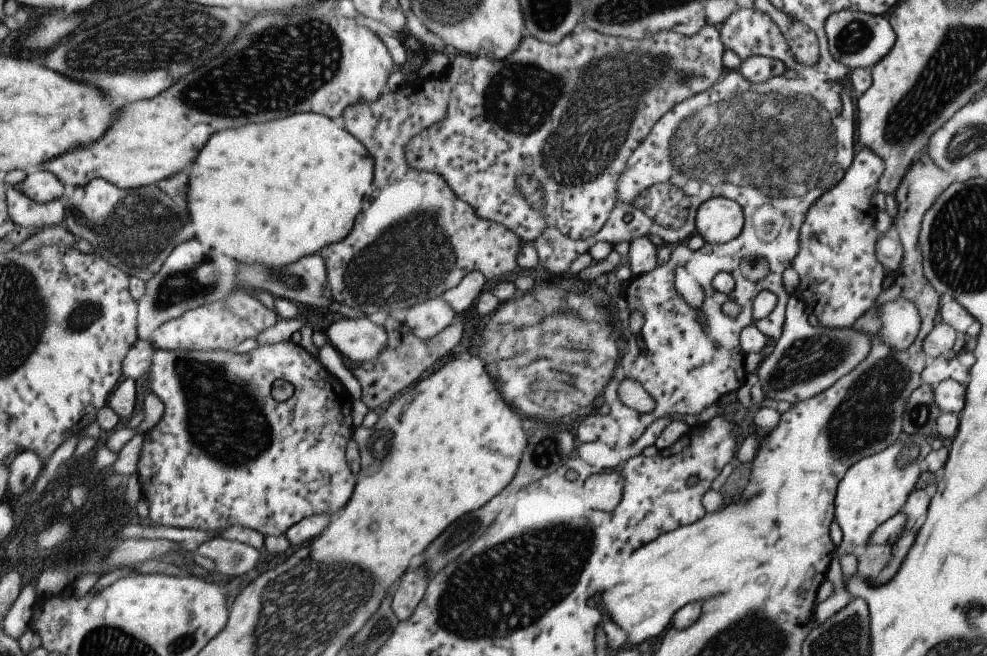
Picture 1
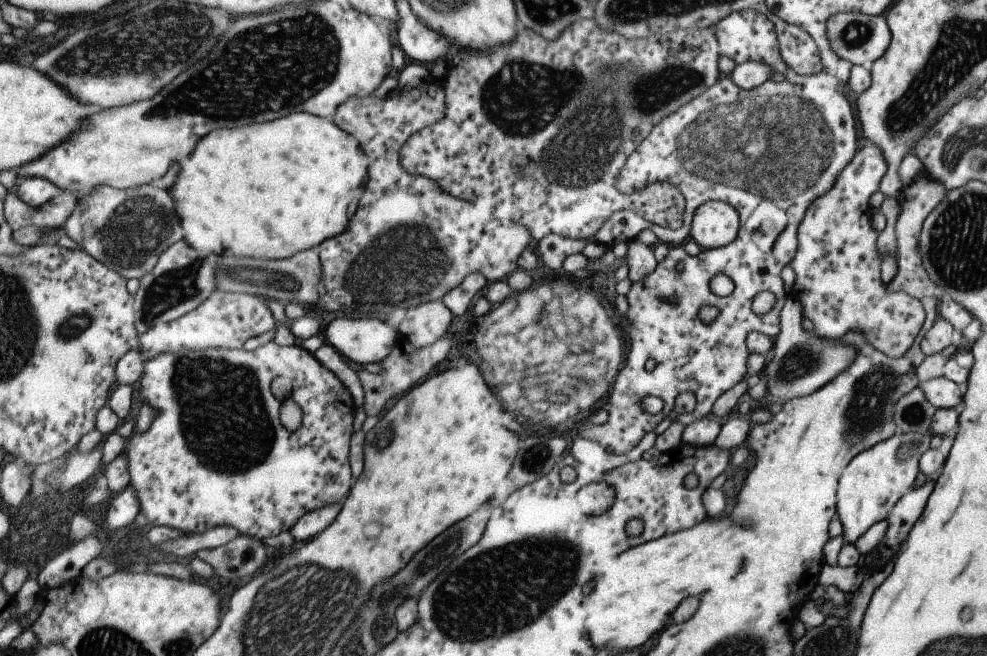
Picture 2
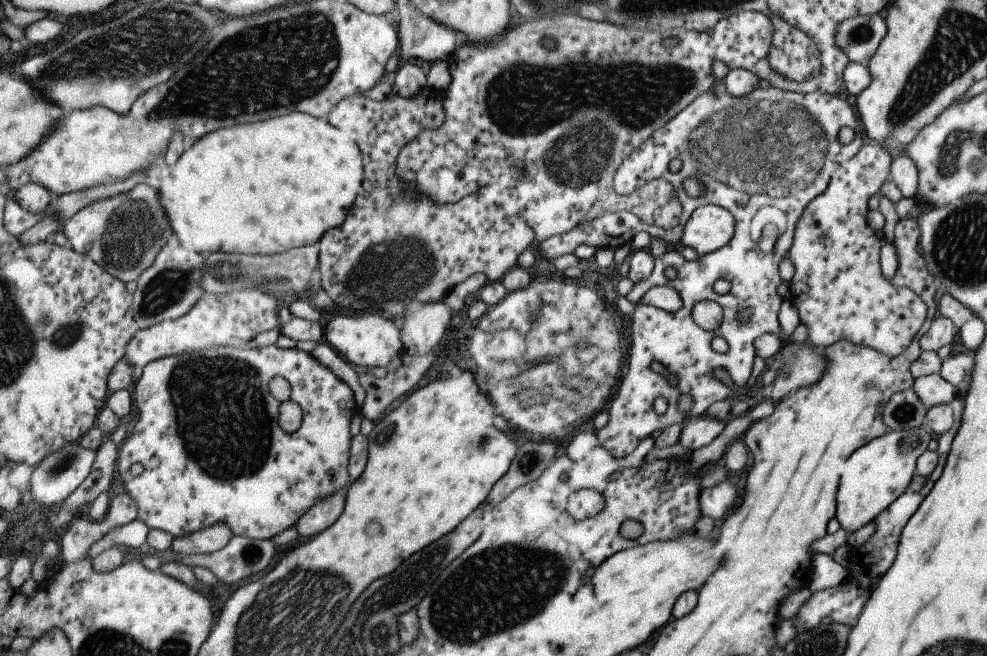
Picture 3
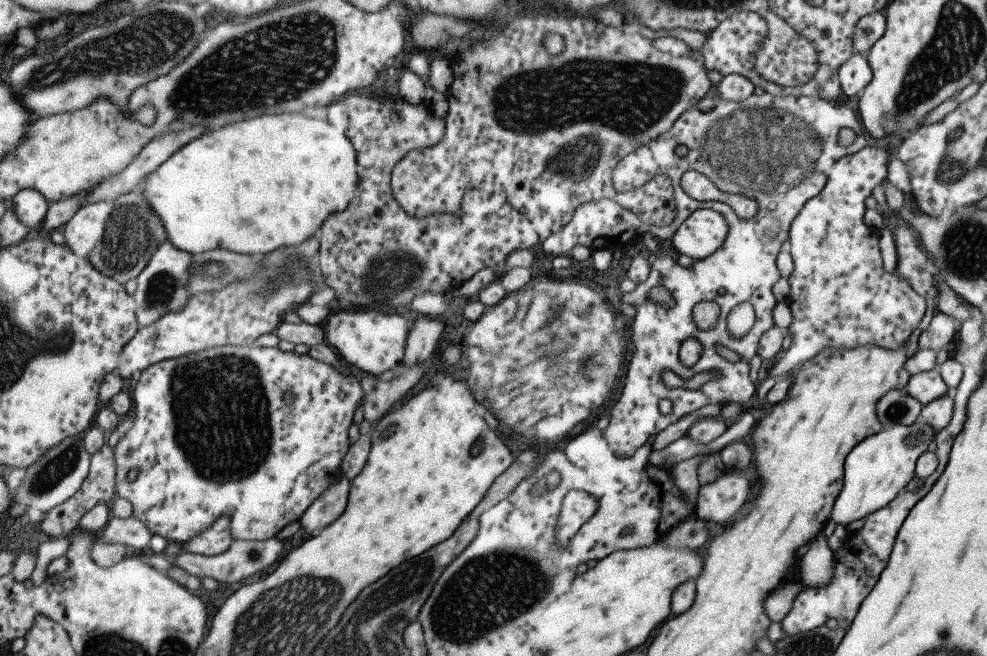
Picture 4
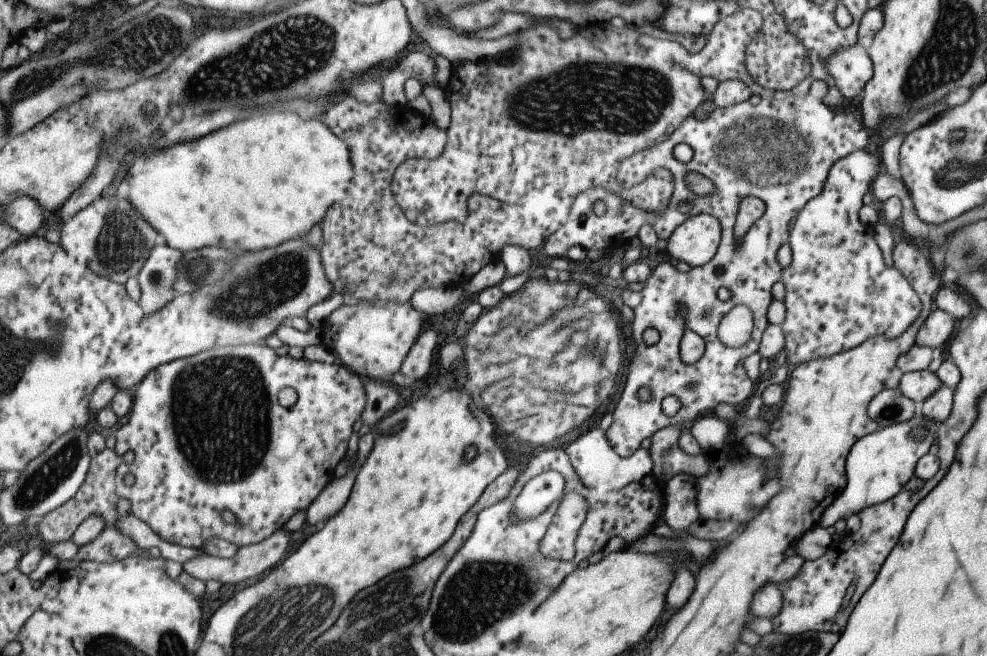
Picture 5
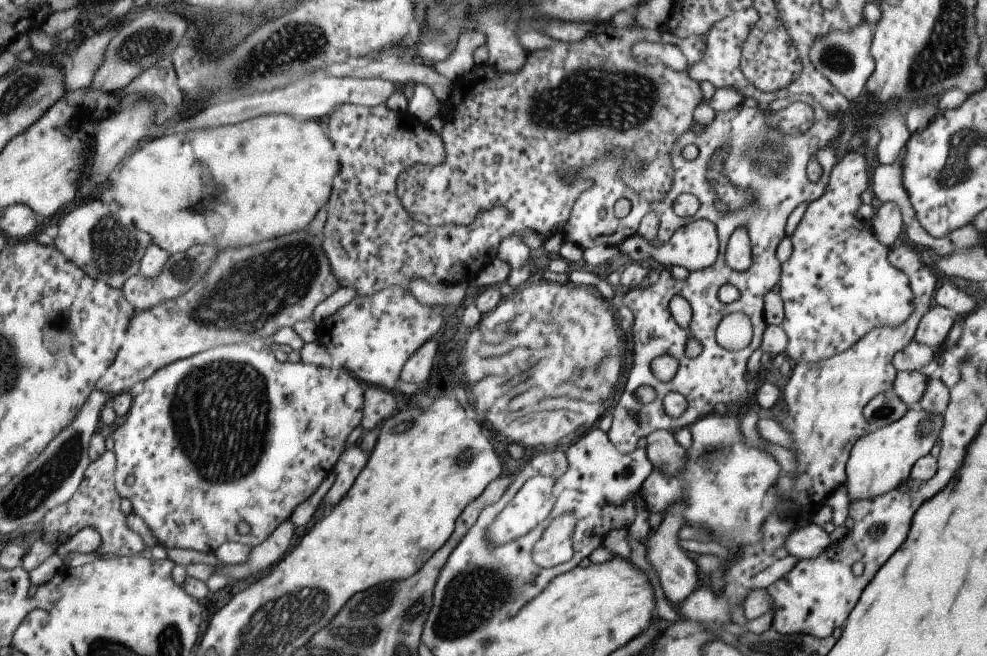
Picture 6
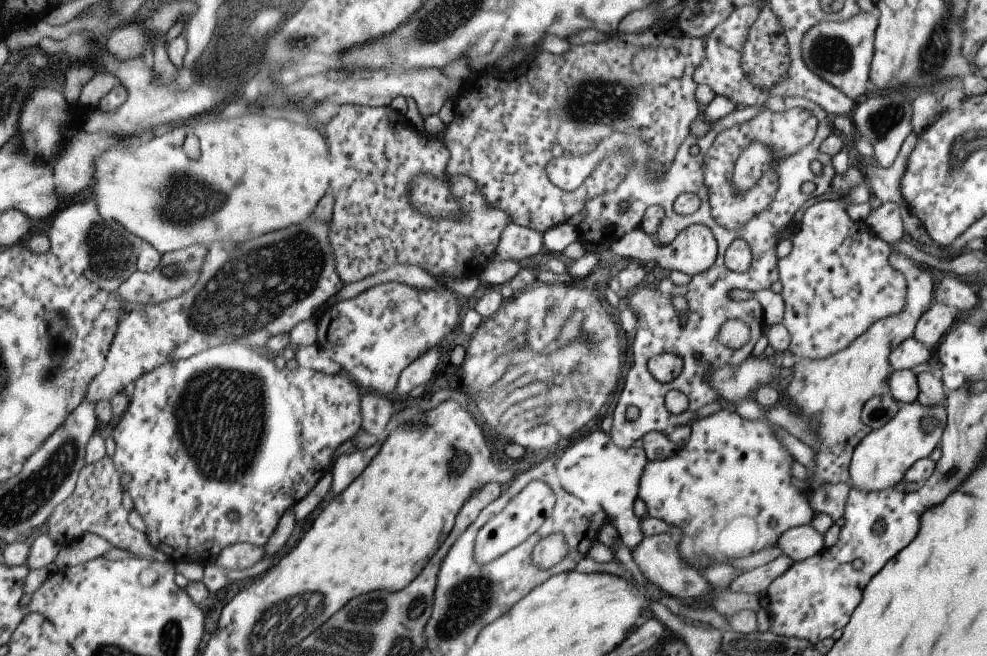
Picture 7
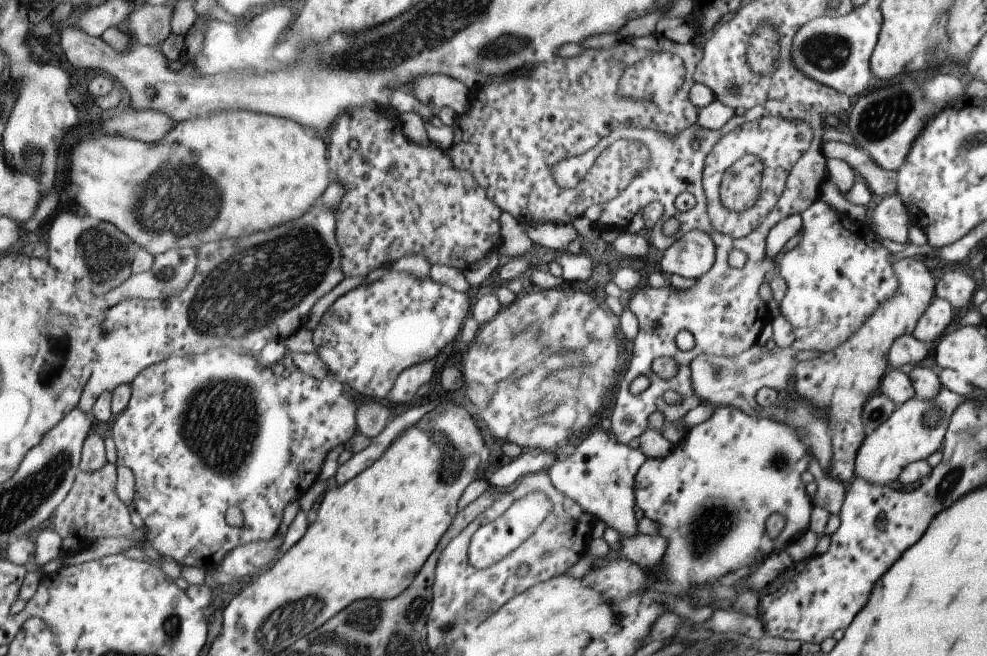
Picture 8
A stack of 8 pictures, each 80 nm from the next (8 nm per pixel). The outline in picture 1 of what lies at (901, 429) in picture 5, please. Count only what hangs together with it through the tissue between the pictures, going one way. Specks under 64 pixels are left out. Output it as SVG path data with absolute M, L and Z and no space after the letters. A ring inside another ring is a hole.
M900 433L898 439L885 450L859 460L853 464L837 486L835 496L834 520L842 532L842 539L836 548L836 556L857 554L867 545L873 530L891 518L907 500L907 495L914 490L919 473L924 470L924 460L931 448L930 440L924 436Z

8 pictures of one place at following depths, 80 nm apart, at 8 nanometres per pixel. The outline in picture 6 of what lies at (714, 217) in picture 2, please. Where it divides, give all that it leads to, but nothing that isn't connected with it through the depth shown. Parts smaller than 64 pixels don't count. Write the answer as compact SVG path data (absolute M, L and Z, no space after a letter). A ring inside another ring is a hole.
M707 219L688 220L686 224L677 228L670 236L670 239L666 240L662 246L649 244L644 238L635 234L629 236L629 238L625 238L616 249L612 250L612 252L615 251L628 254L632 260L638 262L651 257L653 260L659 262L659 264L665 266L665 268L677 265L691 272L701 270L715 262L718 251L718 238L716 237L714 224L710 223Z

